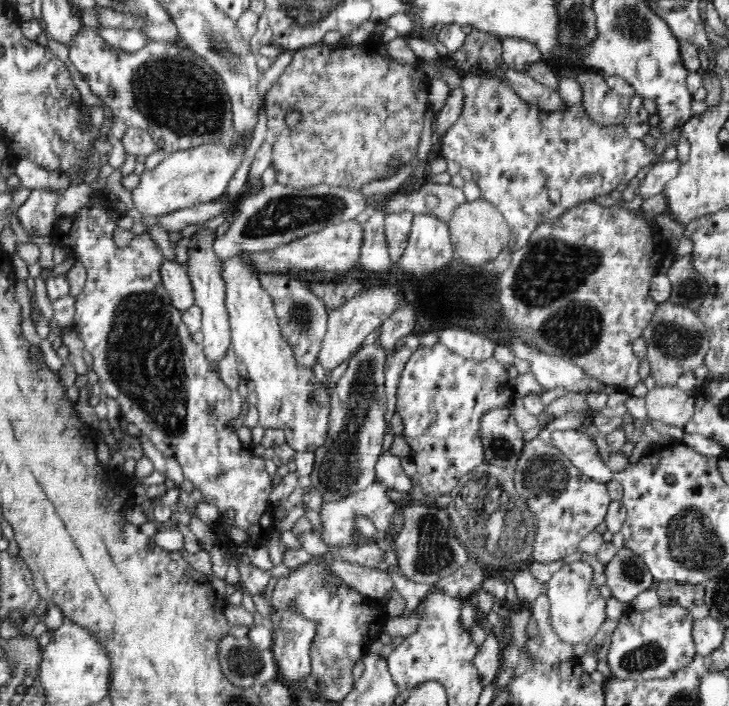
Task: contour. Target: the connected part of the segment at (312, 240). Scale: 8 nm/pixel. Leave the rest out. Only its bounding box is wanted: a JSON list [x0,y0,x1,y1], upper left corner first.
[247,220,363,273]

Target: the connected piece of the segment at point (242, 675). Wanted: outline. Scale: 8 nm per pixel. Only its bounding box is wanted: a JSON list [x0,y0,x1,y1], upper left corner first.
[217,636,278,687]

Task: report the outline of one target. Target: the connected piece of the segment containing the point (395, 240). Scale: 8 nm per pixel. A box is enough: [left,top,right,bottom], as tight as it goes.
[385,211,413,263]

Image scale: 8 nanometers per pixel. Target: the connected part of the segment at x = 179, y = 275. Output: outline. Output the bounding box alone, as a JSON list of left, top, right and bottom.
[160,259,195,312]

